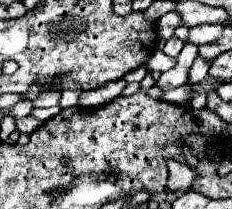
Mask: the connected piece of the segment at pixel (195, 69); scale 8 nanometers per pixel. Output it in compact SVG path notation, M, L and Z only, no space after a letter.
M198 56L198 58L194 60L192 68L190 68L190 84L196 84L196 82L204 80L204 78L208 76L208 68L210 68L210 64L212 64L210 60Z

